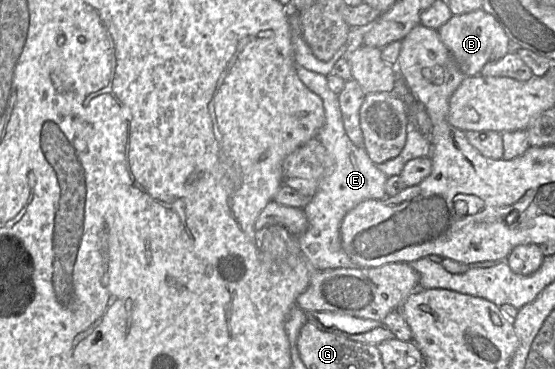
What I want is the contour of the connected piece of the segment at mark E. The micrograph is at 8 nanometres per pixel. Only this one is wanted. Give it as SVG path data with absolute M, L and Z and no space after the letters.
M296 64L296 72L303 84L318 95L325 110L325 124L316 138L333 159L333 170L320 182L311 201L303 208L308 229L298 235L301 251L316 270L355 268L342 248L340 227L344 217L363 201L385 199L387 176L371 161L364 148L355 146L346 134L340 109L339 96L328 86L327 76L309 71Z

